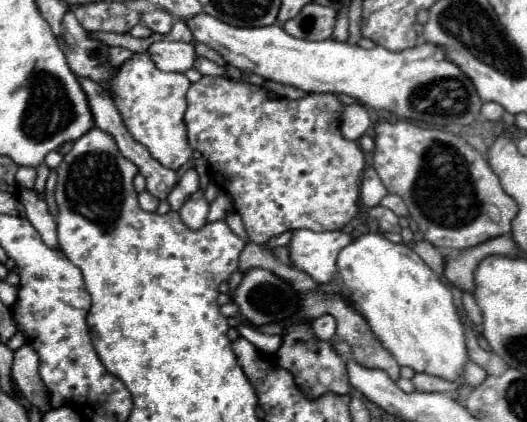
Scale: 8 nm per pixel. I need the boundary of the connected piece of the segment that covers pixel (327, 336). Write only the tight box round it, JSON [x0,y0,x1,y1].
[312,316,336,340]

